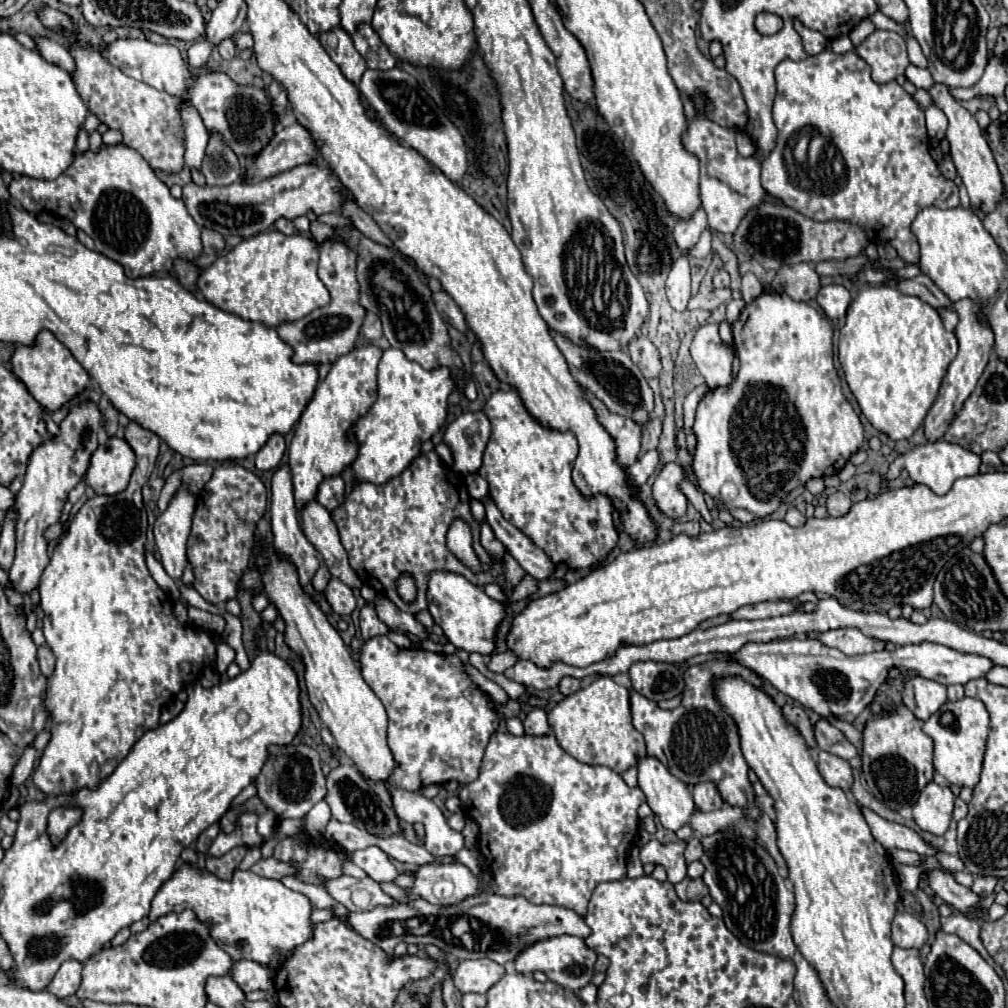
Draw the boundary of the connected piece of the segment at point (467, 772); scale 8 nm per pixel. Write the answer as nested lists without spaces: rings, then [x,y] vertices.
[[[373,636],[361,644],[359,668],[365,682],[381,698],[389,714],[389,748],[395,758],[395,768],[389,776],[389,786],[417,792],[429,784],[445,784],[457,780],[459,784],[469,784],[477,778],[483,760],[485,746],[491,734],[497,730],[501,718],[495,710],[487,706],[483,692],[465,674],[463,664],[467,662],[467,652],[457,650],[453,656],[427,652],[421,648],[397,648],[387,636]]]

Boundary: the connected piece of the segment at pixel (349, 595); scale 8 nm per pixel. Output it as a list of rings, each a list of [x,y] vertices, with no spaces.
[[[331,578],[325,588],[325,598],[331,604],[331,608],[339,614],[351,614],[357,606],[357,600],[349,586],[345,586],[339,578]]]

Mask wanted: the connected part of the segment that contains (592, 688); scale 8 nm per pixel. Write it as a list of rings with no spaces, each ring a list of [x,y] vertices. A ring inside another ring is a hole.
[[[599,676],[595,678],[589,686],[577,690],[575,694],[565,696],[555,708],[547,712],[549,726],[559,742],[559,746],[571,754],[575,760],[585,762],[585,764],[603,764],[613,768],[615,772],[625,772],[627,768],[637,764],[639,756],[645,756],[645,740],[643,736],[633,728],[631,724],[631,708],[629,708],[629,690],[625,686],[615,684],[609,676]]]

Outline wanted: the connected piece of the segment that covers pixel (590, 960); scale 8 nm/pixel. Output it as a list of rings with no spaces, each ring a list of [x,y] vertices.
[[[561,934],[557,938],[545,938],[525,950],[521,950],[521,954],[517,954],[513,964],[515,964],[515,970],[521,974],[533,974],[535,970],[541,970],[551,982],[559,984],[561,988],[577,992],[579,988],[589,984],[589,980],[593,978],[595,960],[597,960],[597,954],[593,950],[589,950],[581,938]]]

